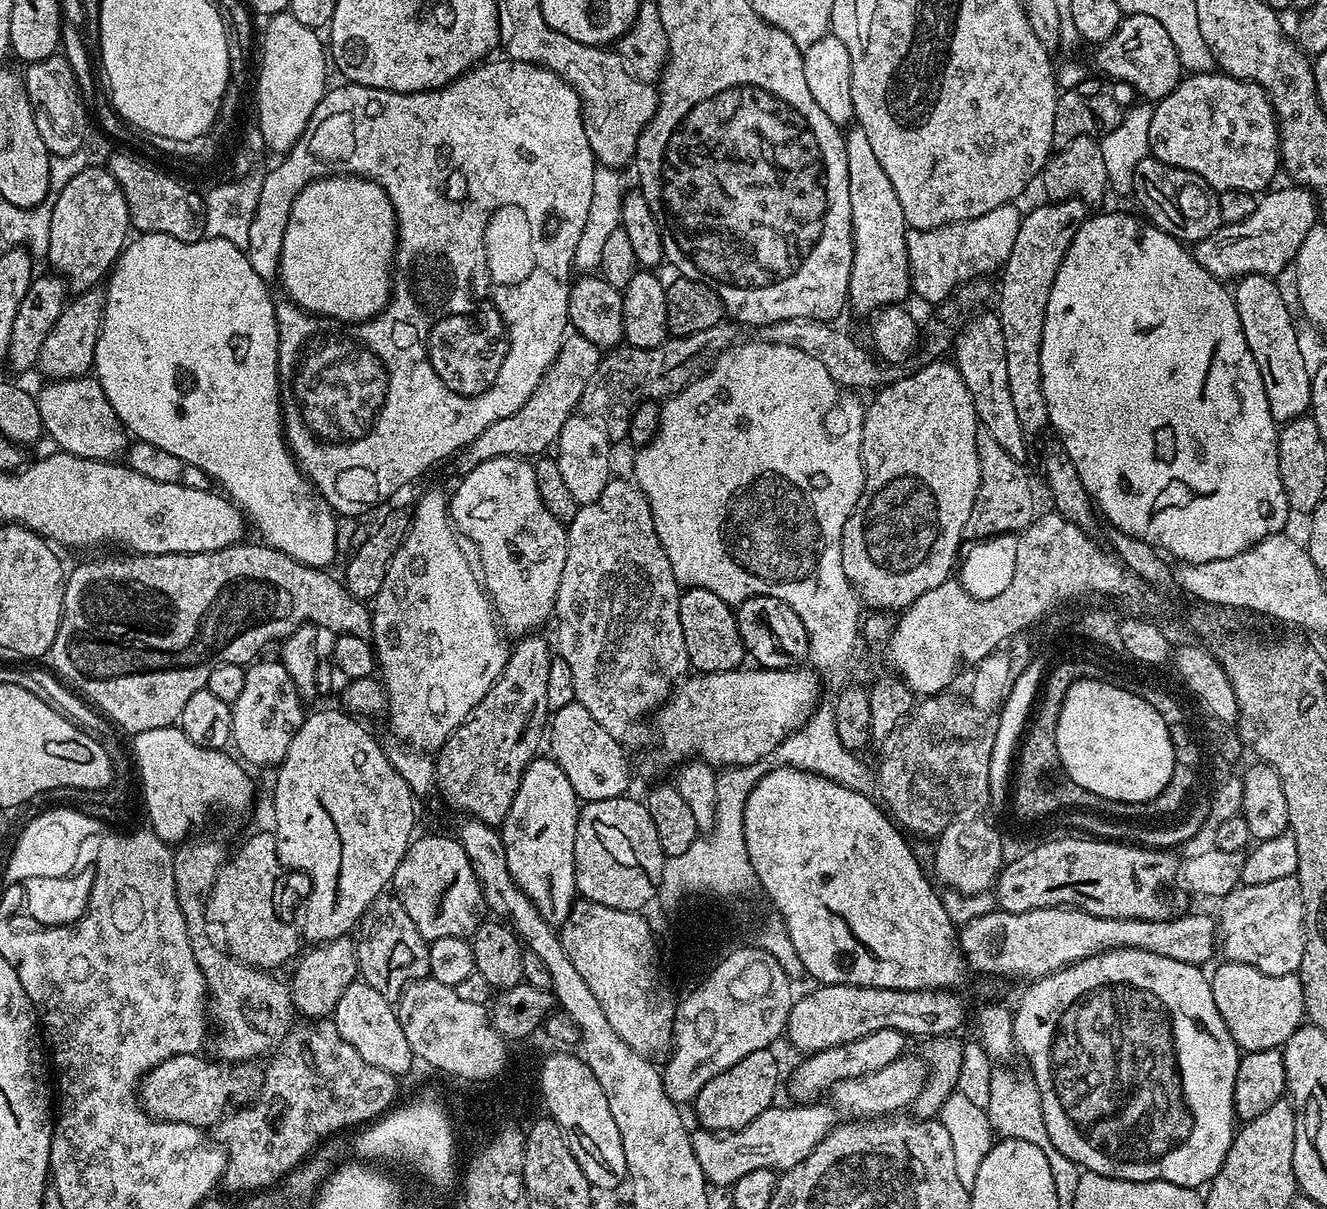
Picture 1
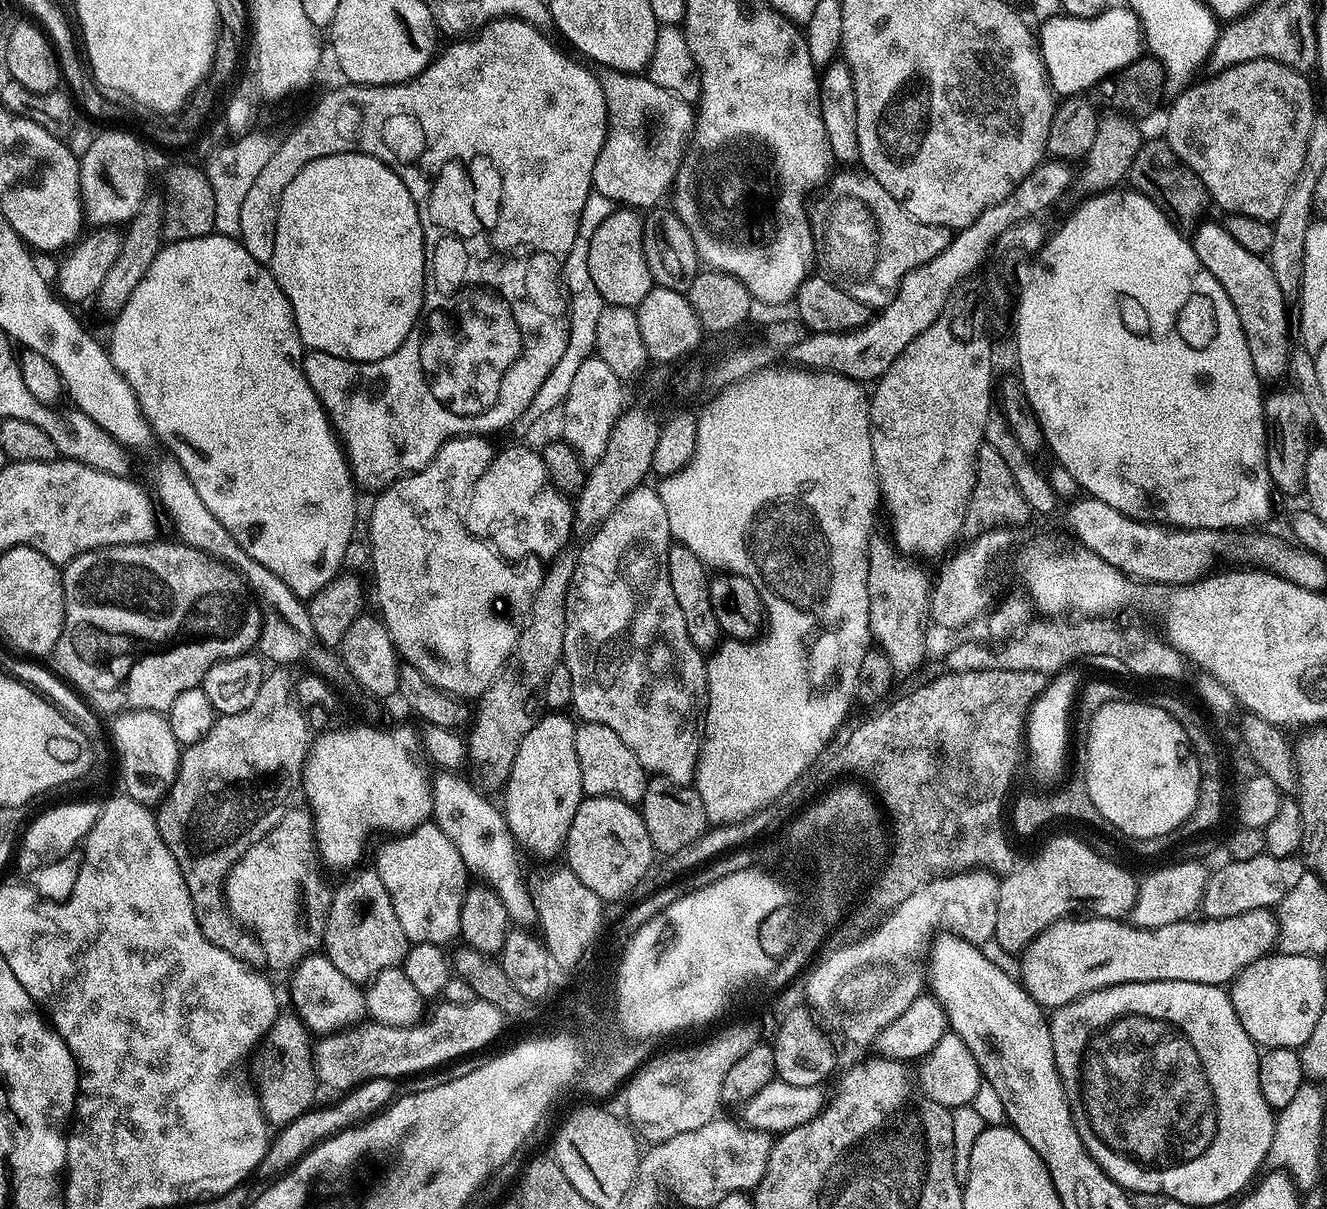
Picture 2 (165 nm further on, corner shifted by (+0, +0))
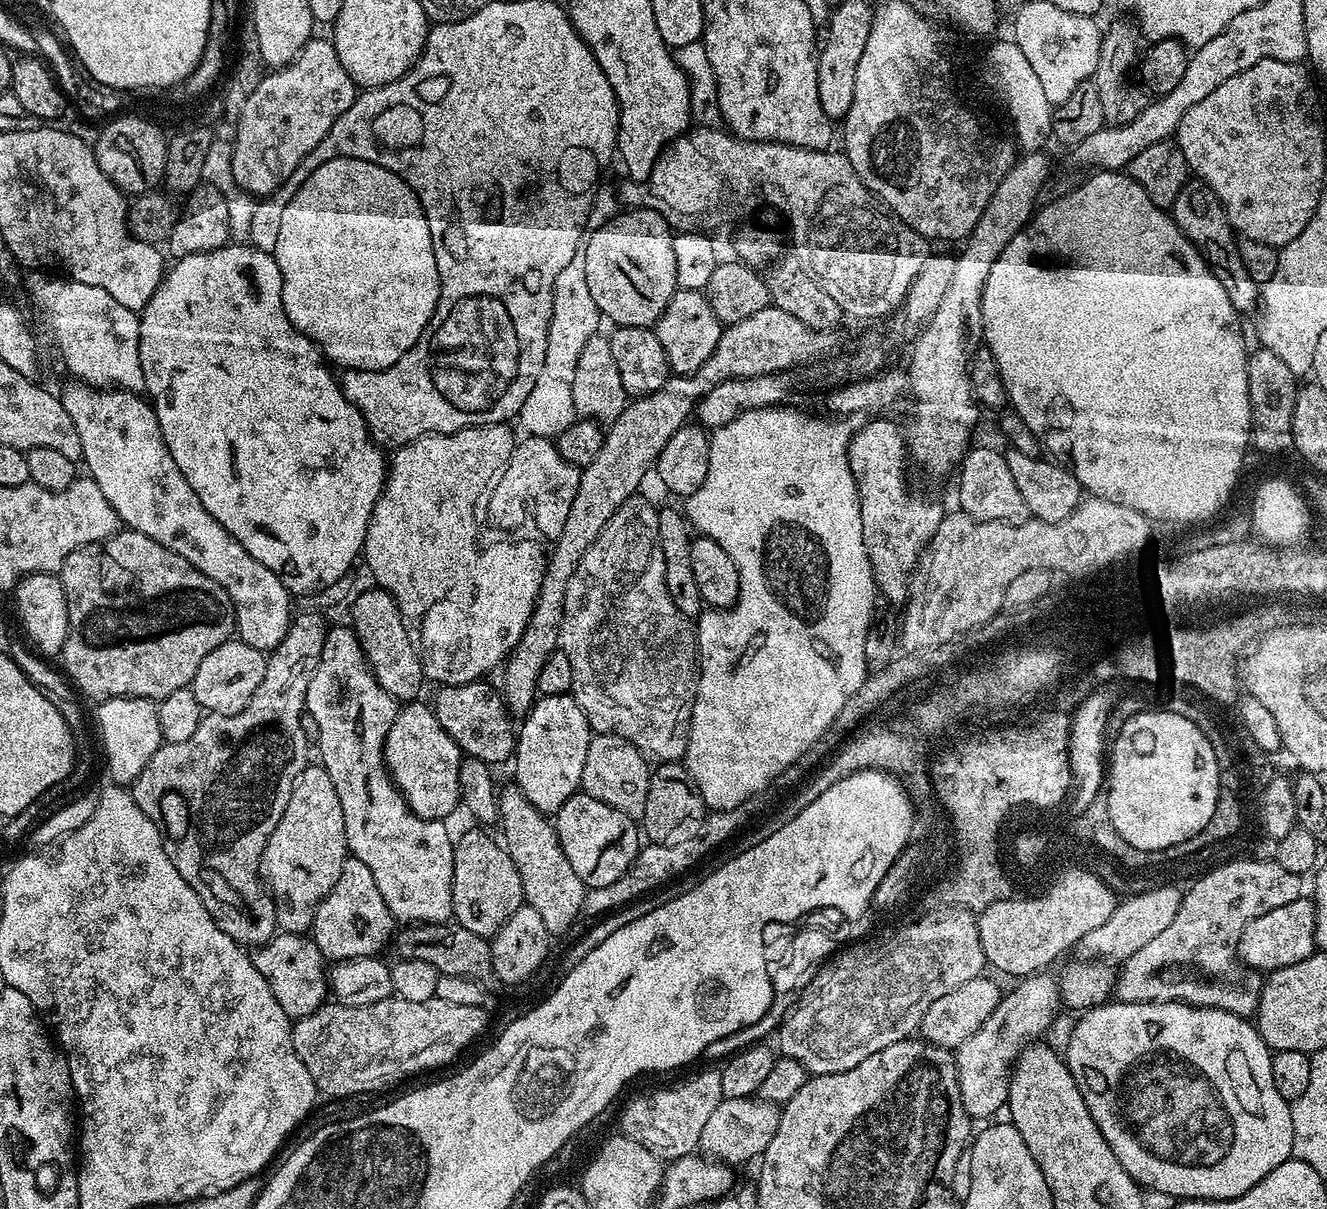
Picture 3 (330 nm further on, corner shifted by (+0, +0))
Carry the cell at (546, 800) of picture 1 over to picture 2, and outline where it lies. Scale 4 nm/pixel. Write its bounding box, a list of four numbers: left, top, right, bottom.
[502,714,585,860]

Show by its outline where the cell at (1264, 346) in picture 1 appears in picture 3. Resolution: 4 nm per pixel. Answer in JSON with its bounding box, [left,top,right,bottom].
[1170,182,1262,314]

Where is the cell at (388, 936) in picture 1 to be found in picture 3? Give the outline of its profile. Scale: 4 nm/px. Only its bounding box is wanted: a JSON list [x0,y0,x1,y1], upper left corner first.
[310,858,397,961]

